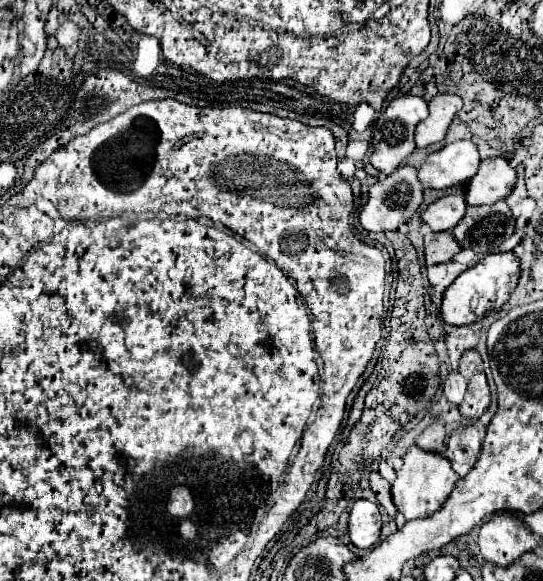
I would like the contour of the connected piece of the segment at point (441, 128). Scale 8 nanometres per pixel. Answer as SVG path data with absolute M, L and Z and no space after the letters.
M436 95L430 103L430 115L428 119L420 121L416 125L416 147L424 149L432 143L438 143L446 137L448 125L452 123L454 115L462 109L462 99L458 95Z

